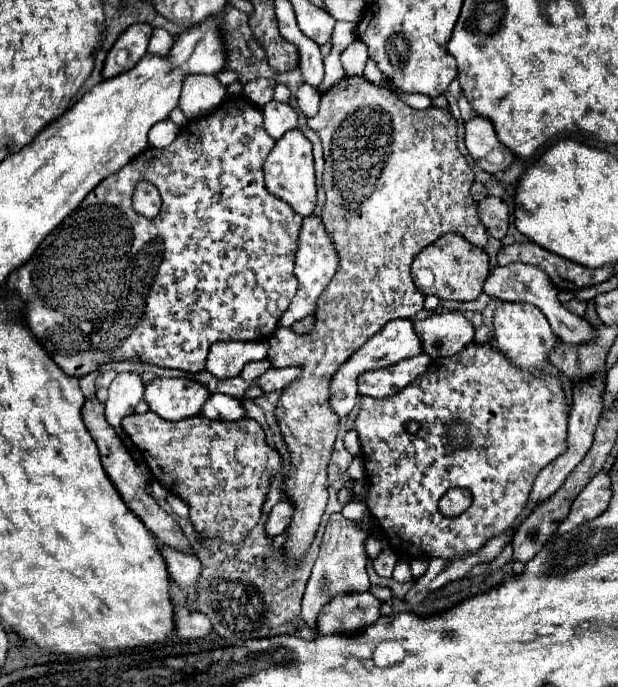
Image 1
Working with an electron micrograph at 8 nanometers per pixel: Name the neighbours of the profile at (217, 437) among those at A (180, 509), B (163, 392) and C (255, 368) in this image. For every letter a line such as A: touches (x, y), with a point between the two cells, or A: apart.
A: touches (183, 500)
B: touches (172, 420)
C: apart

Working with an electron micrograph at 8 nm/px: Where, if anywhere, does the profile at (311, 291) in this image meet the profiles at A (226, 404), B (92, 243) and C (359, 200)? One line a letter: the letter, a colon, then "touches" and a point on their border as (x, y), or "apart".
A: apart
B: touches (293, 273)
C: touches (337, 261)

